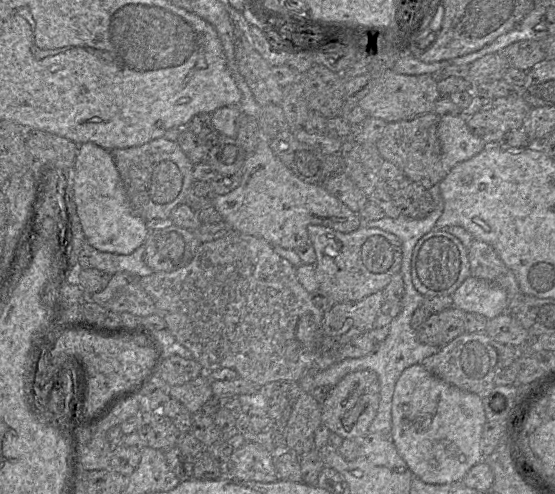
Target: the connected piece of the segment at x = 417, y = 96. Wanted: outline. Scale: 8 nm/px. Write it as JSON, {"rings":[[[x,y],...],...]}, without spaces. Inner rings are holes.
{"rings":[[[390,69],[373,78],[371,89],[358,104],[368,116],[380,118],[390,123],[435,112],[435,105],[440,97],[436,75],[404,75]]]}

